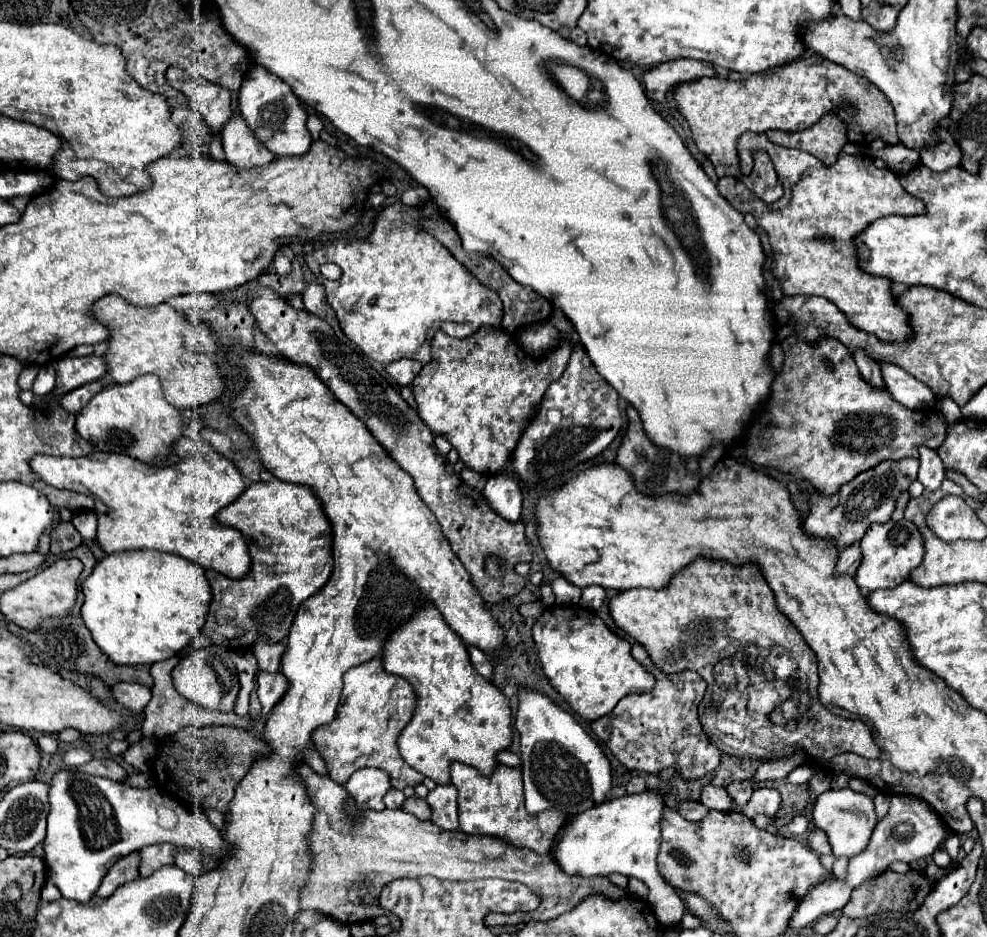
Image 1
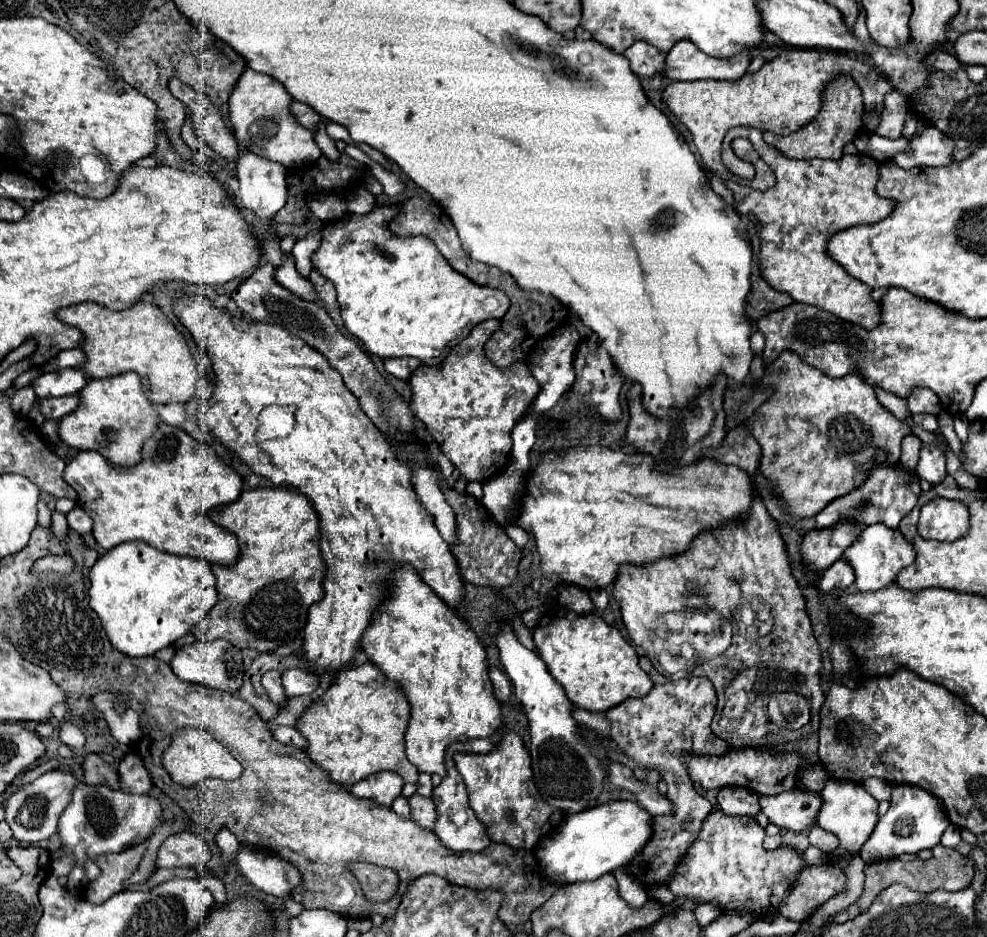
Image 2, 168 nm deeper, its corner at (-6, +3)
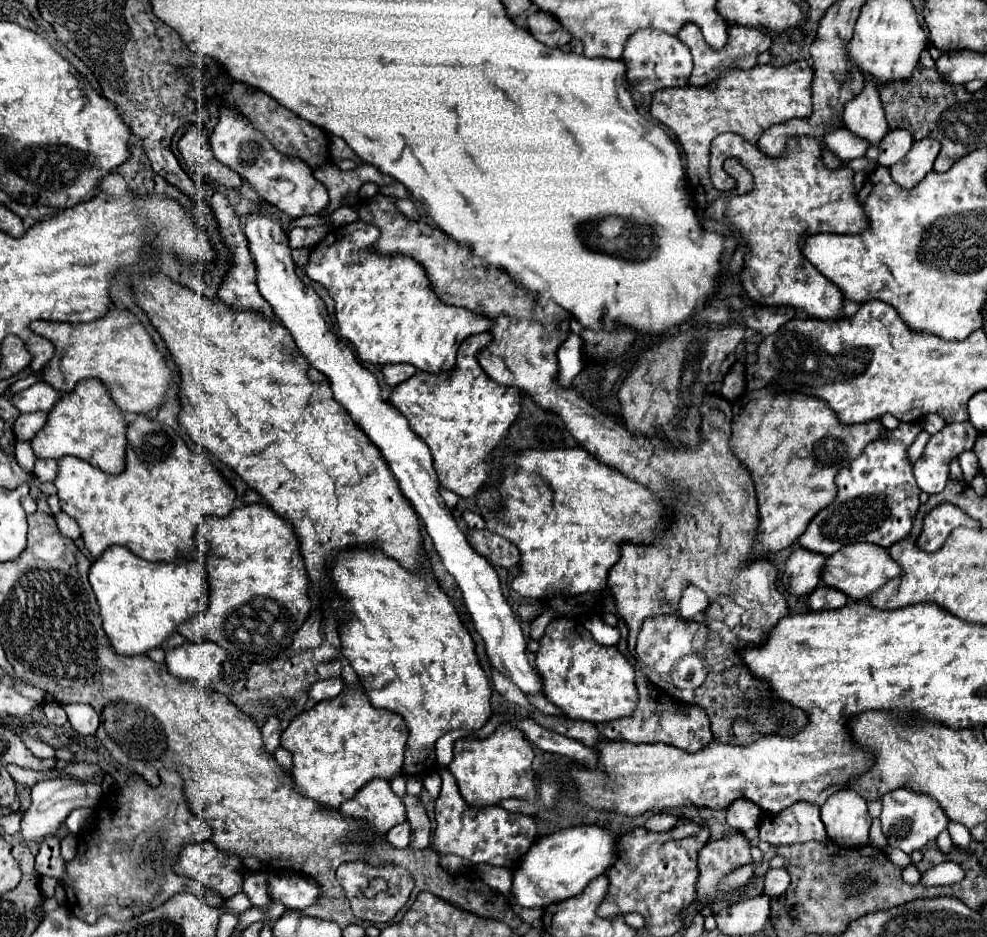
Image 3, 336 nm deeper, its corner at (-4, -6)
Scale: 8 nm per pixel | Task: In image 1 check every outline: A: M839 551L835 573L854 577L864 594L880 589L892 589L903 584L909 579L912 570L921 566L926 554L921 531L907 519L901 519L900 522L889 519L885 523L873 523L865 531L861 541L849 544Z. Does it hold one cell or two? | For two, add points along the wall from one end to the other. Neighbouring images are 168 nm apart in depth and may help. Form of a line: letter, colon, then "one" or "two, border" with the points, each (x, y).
A: two, border (860, 541), (861, 558), (854, 576)

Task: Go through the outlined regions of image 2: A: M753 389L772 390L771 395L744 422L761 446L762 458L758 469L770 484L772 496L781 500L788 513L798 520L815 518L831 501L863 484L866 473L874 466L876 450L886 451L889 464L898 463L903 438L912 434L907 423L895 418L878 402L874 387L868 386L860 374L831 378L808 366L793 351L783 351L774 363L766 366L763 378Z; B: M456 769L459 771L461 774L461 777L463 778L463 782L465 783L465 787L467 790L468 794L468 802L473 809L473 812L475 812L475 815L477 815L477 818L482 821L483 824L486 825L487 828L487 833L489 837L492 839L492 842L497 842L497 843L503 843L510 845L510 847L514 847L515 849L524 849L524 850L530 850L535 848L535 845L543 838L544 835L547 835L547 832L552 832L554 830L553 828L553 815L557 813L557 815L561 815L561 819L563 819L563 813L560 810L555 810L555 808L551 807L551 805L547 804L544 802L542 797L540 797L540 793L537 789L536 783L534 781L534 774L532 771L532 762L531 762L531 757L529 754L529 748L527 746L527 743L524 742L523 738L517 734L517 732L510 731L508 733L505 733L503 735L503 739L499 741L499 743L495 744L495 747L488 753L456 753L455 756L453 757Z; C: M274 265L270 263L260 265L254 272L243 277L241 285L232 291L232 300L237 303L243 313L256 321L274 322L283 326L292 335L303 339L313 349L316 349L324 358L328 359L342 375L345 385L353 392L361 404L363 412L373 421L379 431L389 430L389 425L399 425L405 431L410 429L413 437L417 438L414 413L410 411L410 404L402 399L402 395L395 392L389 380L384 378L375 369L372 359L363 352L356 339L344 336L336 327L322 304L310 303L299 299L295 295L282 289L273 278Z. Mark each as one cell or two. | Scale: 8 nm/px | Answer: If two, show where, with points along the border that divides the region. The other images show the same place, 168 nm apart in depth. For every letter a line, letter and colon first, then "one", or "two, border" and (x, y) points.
A: one
B: one
C: one

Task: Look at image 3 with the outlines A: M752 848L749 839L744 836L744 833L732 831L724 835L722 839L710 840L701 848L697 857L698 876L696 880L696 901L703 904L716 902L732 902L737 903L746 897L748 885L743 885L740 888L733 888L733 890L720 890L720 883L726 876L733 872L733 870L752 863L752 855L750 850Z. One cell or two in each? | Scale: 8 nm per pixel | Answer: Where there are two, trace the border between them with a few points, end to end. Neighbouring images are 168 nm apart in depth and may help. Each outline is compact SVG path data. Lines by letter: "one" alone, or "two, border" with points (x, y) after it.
A: one

